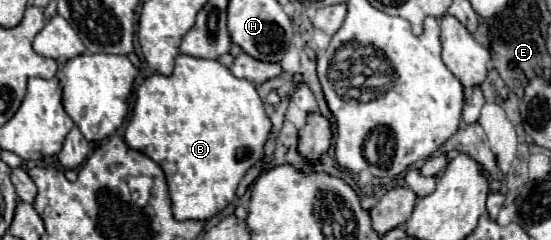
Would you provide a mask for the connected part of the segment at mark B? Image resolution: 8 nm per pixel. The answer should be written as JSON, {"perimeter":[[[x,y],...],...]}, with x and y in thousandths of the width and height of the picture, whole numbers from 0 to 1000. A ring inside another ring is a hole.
{"perimeter":[[[325,225],[310,317],[278,308],[249,367],[227,592],[296,700],[321,917],[379,917],[426,825],[437,742],[474,667],[488,550],[492,500],[459,342],[426,325],[394,250]]]}

